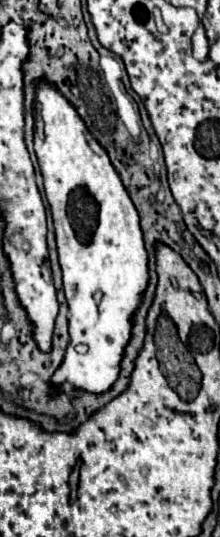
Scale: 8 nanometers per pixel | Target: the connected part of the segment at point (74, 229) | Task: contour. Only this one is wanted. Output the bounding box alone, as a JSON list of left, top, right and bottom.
[34,80,148,392]

